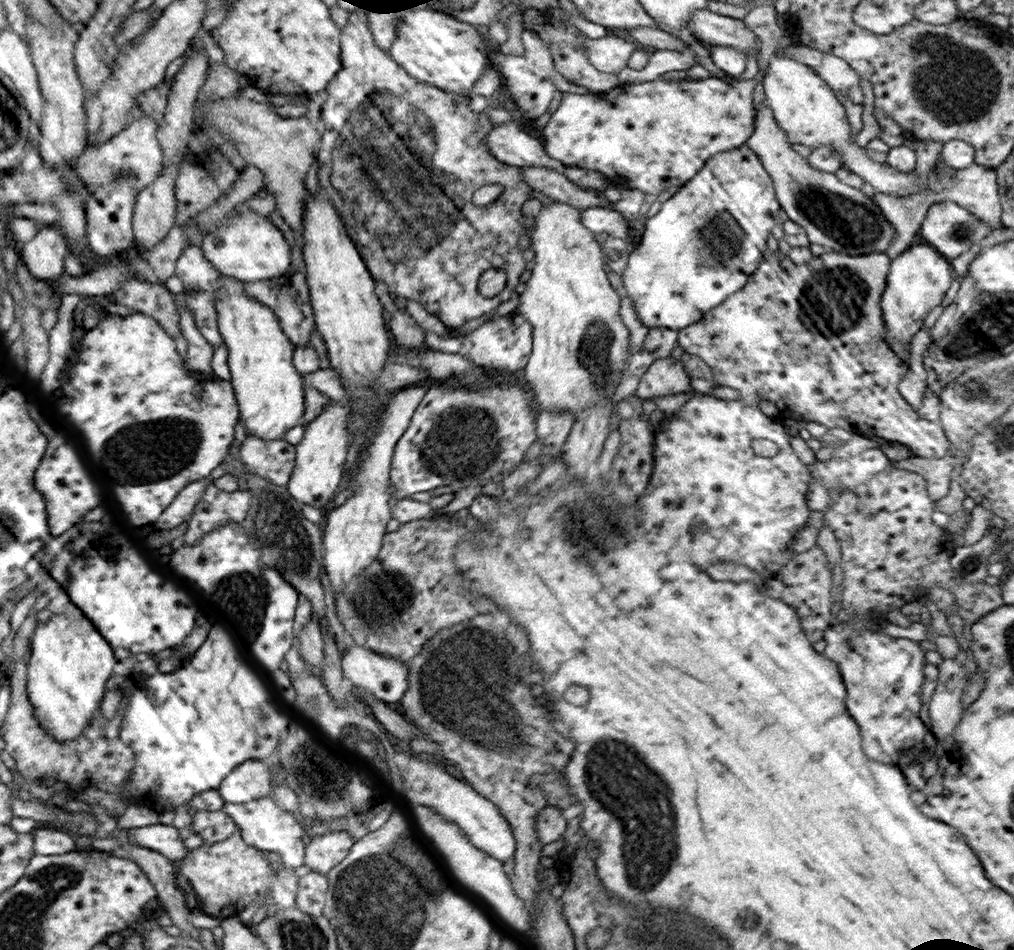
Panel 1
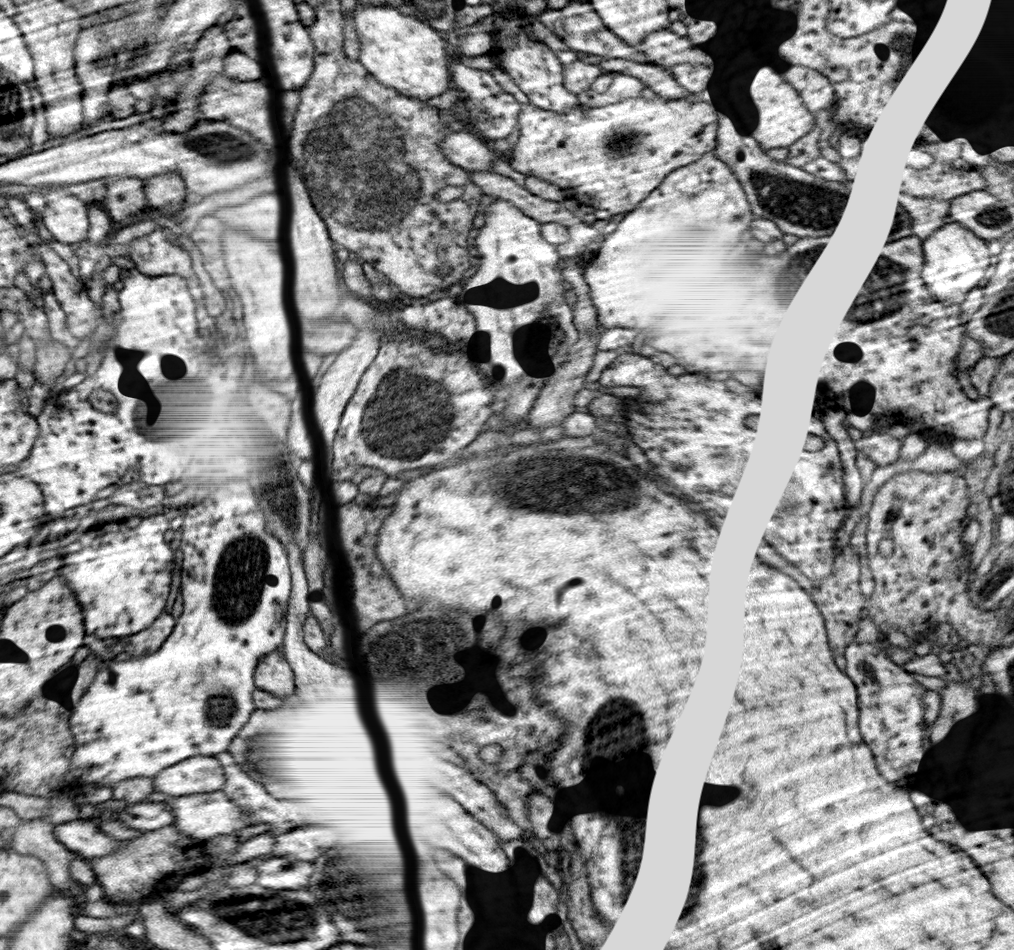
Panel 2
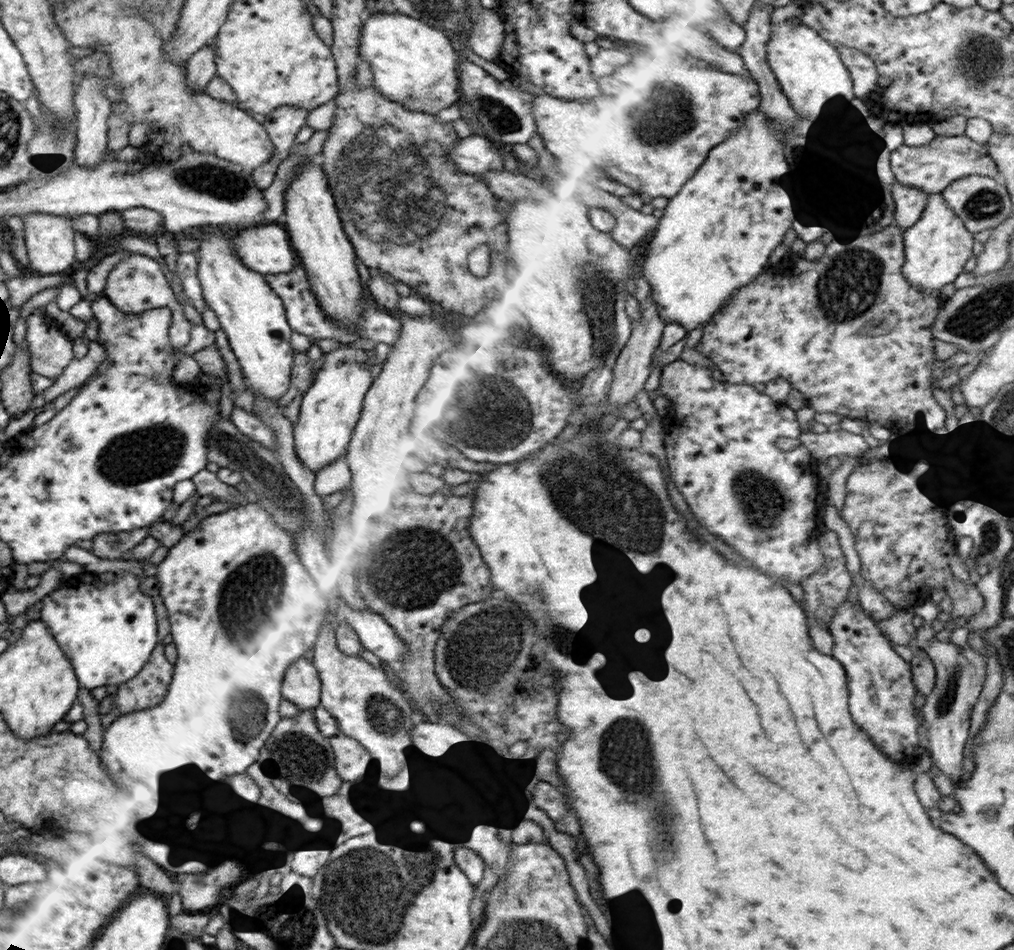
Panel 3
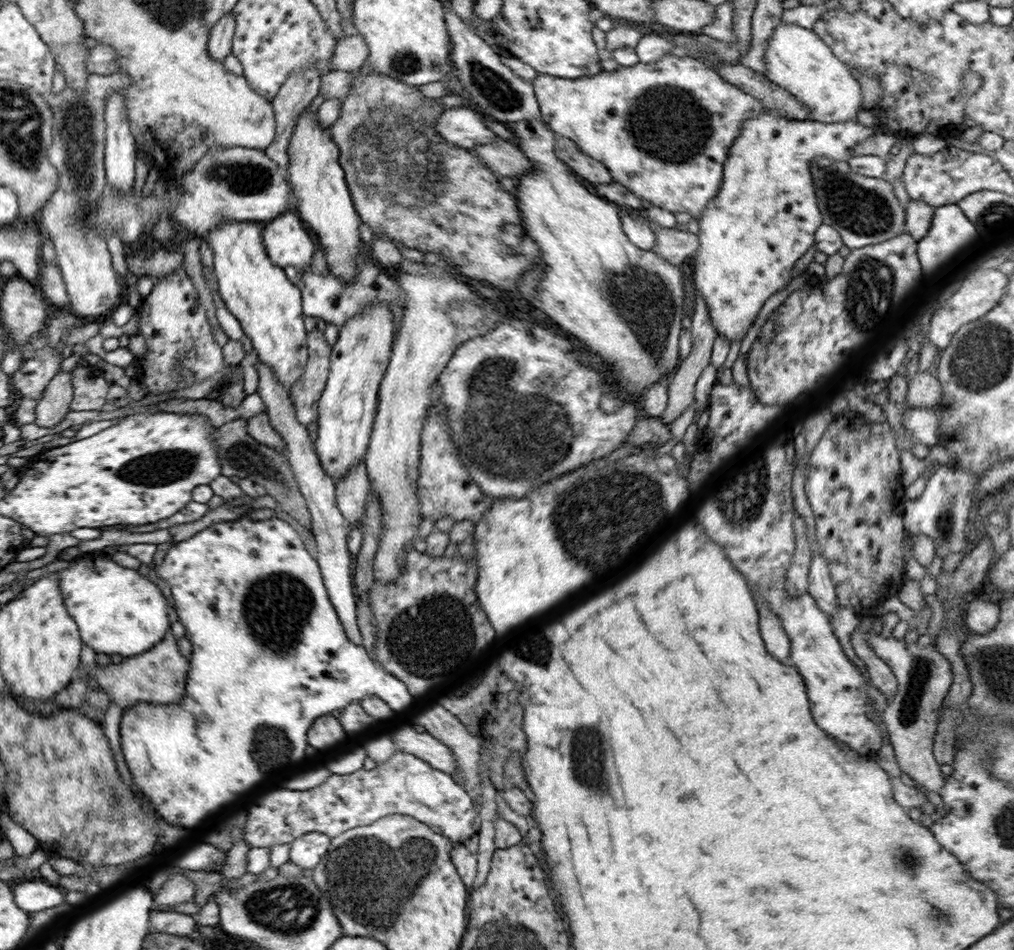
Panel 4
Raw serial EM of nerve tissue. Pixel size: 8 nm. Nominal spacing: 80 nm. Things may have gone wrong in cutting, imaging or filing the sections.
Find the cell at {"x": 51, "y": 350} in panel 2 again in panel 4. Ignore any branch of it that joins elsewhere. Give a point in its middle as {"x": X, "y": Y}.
{"x": 54, "y": 405}

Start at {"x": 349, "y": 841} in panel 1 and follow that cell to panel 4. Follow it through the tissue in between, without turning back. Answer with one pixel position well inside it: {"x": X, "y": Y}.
{"x": 308, "y": 851}

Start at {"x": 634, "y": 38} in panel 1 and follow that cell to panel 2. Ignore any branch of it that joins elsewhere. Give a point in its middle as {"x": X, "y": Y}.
{"x": 658, "y": 80}

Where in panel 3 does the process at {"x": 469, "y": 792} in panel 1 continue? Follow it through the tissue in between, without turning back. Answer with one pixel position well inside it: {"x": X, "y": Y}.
{"x": 439, "y": 742}

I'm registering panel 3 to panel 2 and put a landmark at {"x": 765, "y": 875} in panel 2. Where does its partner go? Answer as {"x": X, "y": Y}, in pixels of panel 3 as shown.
{"x": 754, "y": 847}

